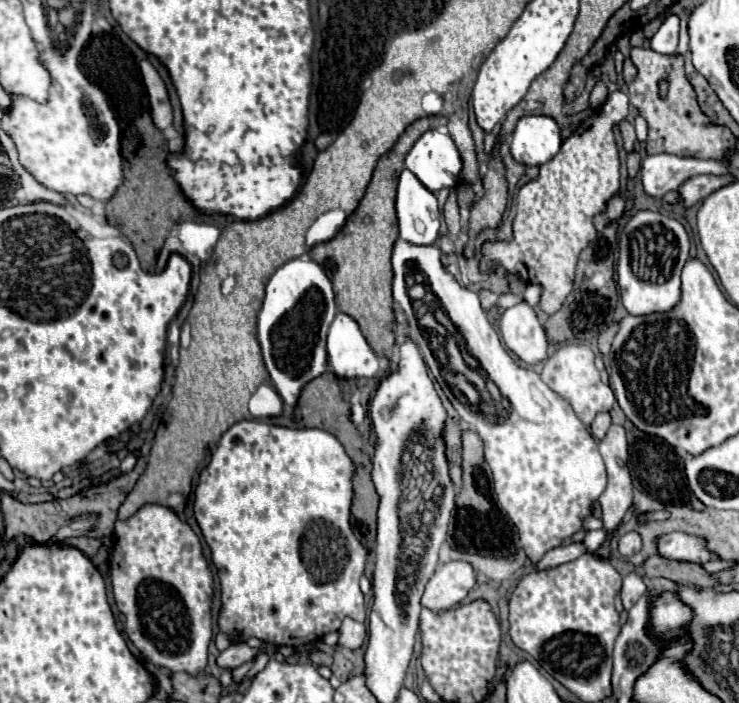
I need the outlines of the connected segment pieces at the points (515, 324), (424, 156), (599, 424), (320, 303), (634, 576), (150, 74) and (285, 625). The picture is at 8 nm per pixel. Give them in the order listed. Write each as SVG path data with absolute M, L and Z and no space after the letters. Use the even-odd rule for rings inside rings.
M518 303L500 317L500 335L506 347L524 363L536 365L546 359L548 339L536 311L526 303Z
M436 129L426 131L406 155L406 169L410 169L432 193L454 189L456 183L460 183L462 167L462 157L452 137Z
M598 413L596 419L594 419L594 423L590 425L590 433L592 433L592 437L596 441L602 441L606 437L608 427L610 427L610 415L608 413Z
M292 259L270 277L258 315L258 341L272 383L290 409L298 405L302 389L328 369L326 335L334 315L332 283L316 261Z
M630 573L624 577L622 581L622 603L624 603L624 609L628 611L642 595L646 593L646 585L642 581L642 575L640 573Z
M144 59L140 63L140 71L142 71L144 85L148 89L150 107L152 107L152 119L154 119L156 127L164 131L164 129L172 127L172 119L174 119L172 103L170 103L170 97L168 97L166 83L162 81L162 77L158 75L158 71L154 69L154 65L148 59Z
M240 421L222 435L194 491L194 517L212 551L222 585L220 631L232 633L240 629L242 641L258 637L274 645L294 647L338 631L344 617L366 619L358 579L364 573L368 551L350 527L354 471L356 465L342 443L324 429L288 429L258 421ZM326 527L332 527L336 535L328 535Z

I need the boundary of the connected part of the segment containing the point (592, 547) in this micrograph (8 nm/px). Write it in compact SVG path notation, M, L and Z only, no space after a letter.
M600 529L600 531L586 531L582 543L588 553L596 553L604 545L604 541L606 541L606 531Z

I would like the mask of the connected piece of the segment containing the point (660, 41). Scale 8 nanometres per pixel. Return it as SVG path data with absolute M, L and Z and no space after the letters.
M668 17L662 27L654 33L654 37L650 39L650 47L658 53L672 53L676 51L676 43L678 43L678 17Z

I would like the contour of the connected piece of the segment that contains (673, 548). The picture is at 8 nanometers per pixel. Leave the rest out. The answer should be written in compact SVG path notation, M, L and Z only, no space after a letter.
M668 533L658 539L658 551L662 557L678 559L678 561L692 561L692 563L710 563L716 561L718 555L708 549L704 537L688 535L688 533Z

